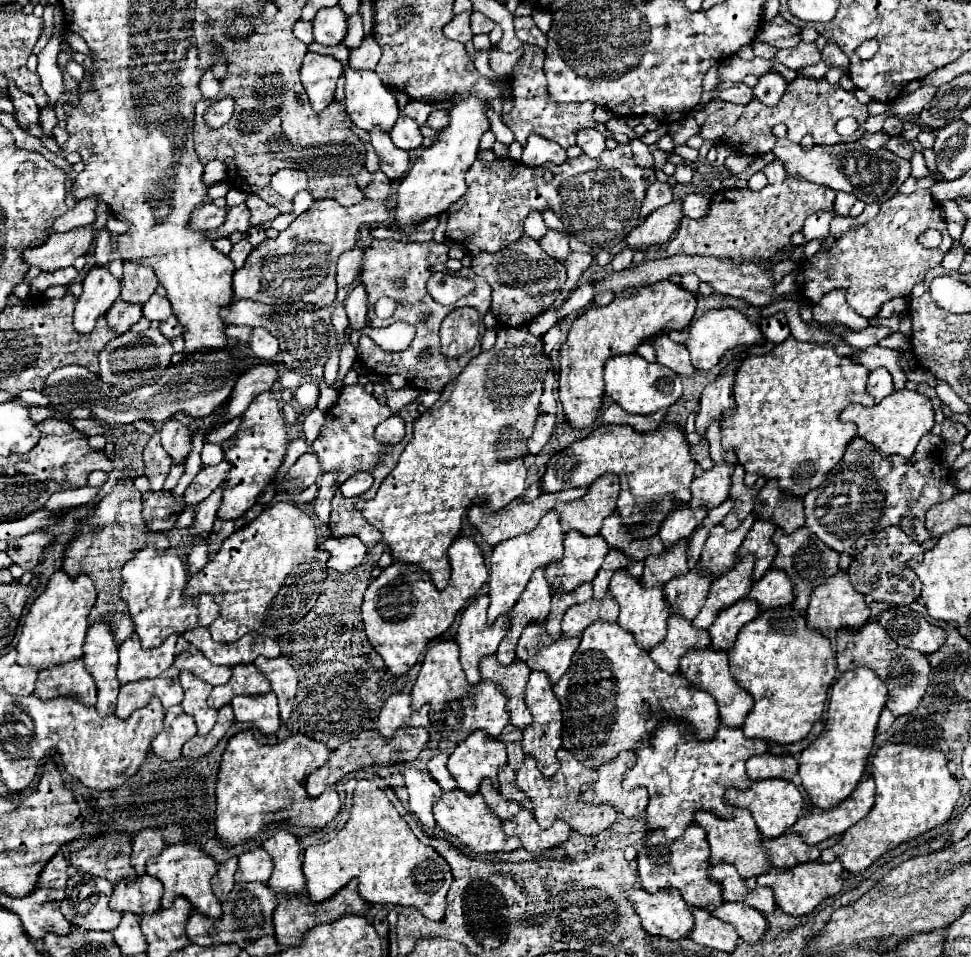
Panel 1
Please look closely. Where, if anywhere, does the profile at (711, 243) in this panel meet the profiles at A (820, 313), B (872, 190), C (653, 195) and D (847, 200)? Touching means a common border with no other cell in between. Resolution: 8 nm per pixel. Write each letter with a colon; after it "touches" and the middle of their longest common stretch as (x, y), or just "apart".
A: apart
B: touches (803, 178)
C: apart
D: touches (833, 201)

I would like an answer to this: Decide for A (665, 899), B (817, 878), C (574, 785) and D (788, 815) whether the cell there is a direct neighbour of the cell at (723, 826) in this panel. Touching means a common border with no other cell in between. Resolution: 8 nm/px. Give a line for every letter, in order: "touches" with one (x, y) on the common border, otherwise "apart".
A: apart
B: touches (759, 874)
C: apart
D: touches (753, 820)

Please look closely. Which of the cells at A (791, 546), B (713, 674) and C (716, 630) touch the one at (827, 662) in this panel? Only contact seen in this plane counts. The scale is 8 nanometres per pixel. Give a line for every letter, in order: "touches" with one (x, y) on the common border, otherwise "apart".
A: touches (798, 609)
B: touches (741, 686)
C: touches (743, 626)

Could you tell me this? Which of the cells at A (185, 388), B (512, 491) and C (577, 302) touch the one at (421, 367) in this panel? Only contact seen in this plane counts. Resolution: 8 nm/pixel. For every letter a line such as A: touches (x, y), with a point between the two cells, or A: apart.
A: apart
B: touches (461, 371)
C: apart

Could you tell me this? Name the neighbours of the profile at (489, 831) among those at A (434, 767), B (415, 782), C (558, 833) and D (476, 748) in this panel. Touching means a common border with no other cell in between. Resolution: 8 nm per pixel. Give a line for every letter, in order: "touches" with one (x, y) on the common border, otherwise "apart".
A: touches (449, 789)
B: touches (432, 810)
C: touches (510, 835)
D: touches (466, 792)

